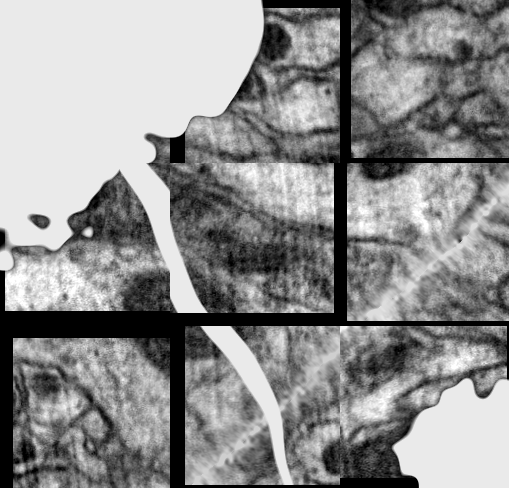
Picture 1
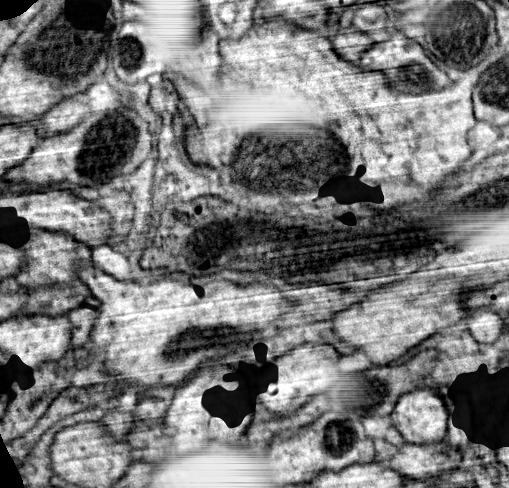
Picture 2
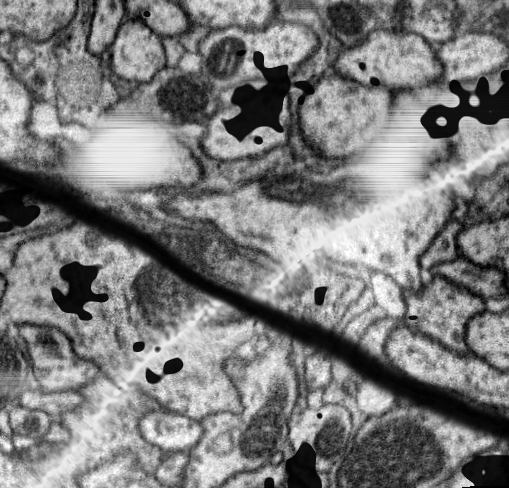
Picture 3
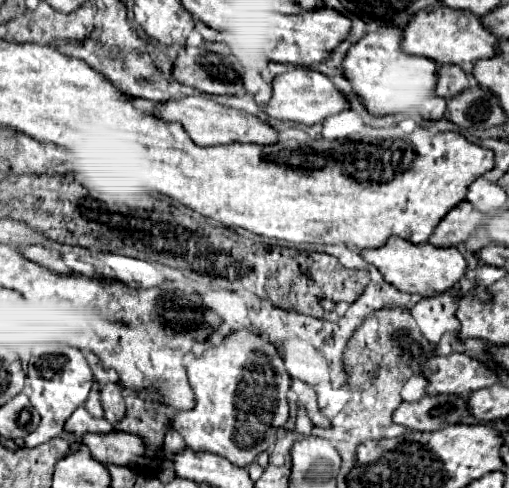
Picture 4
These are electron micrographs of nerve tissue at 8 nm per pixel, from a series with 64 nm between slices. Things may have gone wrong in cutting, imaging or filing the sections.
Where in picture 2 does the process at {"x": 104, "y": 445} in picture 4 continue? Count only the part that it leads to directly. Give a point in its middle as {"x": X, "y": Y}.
{"x": 370, "y": 18}

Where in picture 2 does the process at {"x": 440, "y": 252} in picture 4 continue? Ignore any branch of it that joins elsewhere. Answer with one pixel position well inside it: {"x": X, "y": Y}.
{"x": 47, "y": 257}

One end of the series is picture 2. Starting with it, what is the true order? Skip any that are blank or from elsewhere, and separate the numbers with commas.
2, 3, 1, 4

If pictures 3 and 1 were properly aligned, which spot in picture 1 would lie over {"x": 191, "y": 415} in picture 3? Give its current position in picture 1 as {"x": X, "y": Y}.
{"x": 157, "y": 469}

